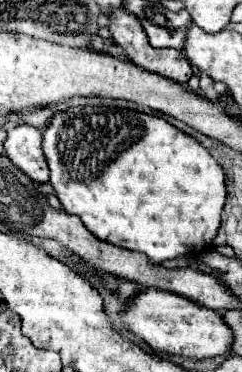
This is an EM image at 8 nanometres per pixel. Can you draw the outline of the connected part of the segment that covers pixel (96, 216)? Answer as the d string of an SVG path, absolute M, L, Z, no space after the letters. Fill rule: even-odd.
M106 105L70 107L52 117L44 131L42 149L50 167L50 183L64 211L78 215L84 227L100 241L140 251L152 263L180 255L200 255L212 247L226 201L224 171L194 137L182 133L166 119Z

